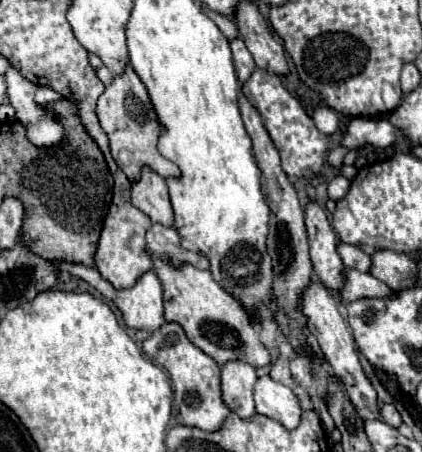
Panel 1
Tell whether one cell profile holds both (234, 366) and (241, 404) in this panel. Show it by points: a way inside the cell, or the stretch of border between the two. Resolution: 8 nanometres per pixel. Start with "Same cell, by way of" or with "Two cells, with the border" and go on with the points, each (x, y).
Same cell, by way of (239, 385)

